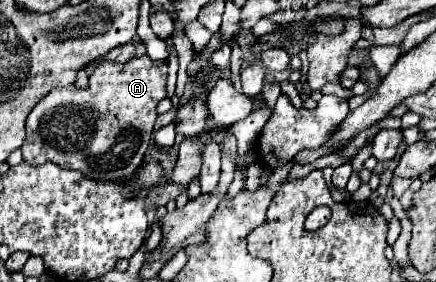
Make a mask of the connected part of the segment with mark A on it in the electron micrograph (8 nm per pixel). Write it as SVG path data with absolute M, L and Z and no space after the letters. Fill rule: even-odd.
M149 56L131 58L125 64L99 62L93 76L89 78L89 88L79 90L75 86L55 88L47 98L43 98L27 118L27 138L21 146L23 160L31 166L41 166L45 162L59 164L67 170L77 170L93 180L125 182L135 176L143 166L145 152L151 144L151 132L157 120L157 104L167 96L167 64L153 62Z

